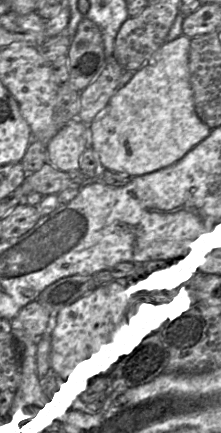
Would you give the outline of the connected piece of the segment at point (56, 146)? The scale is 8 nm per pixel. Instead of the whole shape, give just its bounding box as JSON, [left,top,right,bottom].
[46,119,90,172]

